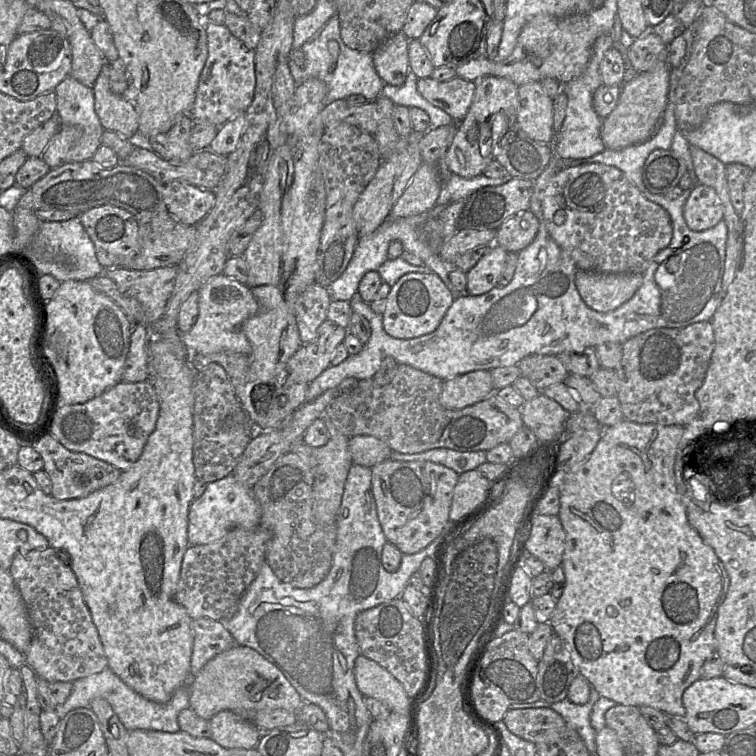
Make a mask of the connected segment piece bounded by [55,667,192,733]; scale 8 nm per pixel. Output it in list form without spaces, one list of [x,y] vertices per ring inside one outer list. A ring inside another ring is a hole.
[[[109,667],[97,674],[77,679],[73,683],[73,689],[64,704],[58,705],[55,712],[62,719],[68,712],[81,707],[89,707],[94,698],[105,699],[112,707],[113,711],[128,731],[132,730],[150,730],[168,733],[177,733],[180,731],[178,724],[178,714],[181,710],[189,707],[189,687],[192,682],[192,676],[188,675],[183,684],[178,687],[170,700],[160,704],[148,700],[130,687],[128,687]]]

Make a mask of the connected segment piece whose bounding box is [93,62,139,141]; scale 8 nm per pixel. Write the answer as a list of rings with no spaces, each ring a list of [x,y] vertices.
[[[107,62],[94,83],[93,93],[95,112],[103,129],[136,141],[139,137],[137,108],[133,101],[111,91]]]

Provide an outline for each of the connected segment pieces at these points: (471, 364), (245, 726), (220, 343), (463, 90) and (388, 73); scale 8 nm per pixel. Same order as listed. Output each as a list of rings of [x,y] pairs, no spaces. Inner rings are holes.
[[[640,143],[620,150],[605,148],[602,152],[594,156],[564,162],[560,162],[563,159],[556,158],[553,152],[553,158],[550,163],[535,179],[530,198],[529,210],[537,217],[539,229],[534,240],[517,253],[516,268],[511,282],[505,287],[496,286],[489,292],[478,296],[461,294],[461,296],[454,299],[438,328],[429,334],[417,338],[396,339],[386,333],[383,328],[382,314],[375,313],[371,309],[369,303],[364,302],[358,293],[361,279],[367,272],[377,271],[388,259],[390,243],[392,241],[399,241],[403,246],[403,250],[412,252],[421,258],[425,264],[424,266],[430,269],[429,273],[436,273],[447,286],[447,284],[451,283],[449,279],[450,266],[446,264],[439,257],[439,254],[435,253],[427,243],[423,232],[425,224],[430,219],[439,218],[441,211],[447,205],[465,200],[472,193],[484,187],[501,185],[511,179],[511,177],[506,175],[502,178],[488,178],[484,174],[480,174],[473,178],[463,178],[452,173],[450,179],[442,184],[441,192],[433,208],[410,217],[396,219],[389,219],[387,217],[373,233],[359,238],[352,258],[345,271],[327,288],[332,301],[349,301],[352,311],[362,315],[368,320],[371,327],[371,336],[358,354],[349,355],[347,359],[337,366],[329,366],[314,379],[308,385],[305,401],[313,401],[325,391],[338,388],[340,383],[347,378],[354,378],[357,380],[371,379],[380,369],[381,362],[385,357],[392,357],[398,365],[408,365],[443,381],[447,381],[469,372],[479,370],[490,371],[498,367],[517,366],[523,358],[533,354],[557,356],[564,352],[582,352],[586,348],[595,348],[607,342],[623,344],[628,339],[655,328],[684,328],[700,321],[711,321],[723,296],[722,277],[725,264],[727,226],[723,219],[716,226],[704,231],[693,231],[687,226],[683,216],[683,207],[693,186],[697,183],[696,179],[694,179],[694,183],[691,187],[683,191],[681,195],[675,199],[667,199],[664,195],[652,194],[645,188],[642,181],[642,168],[647,157],[654,150],[655,145],[645,146],[645,143]],[[594,163],[614,166],[621,170],[629,182],[635,186],[647,200],[661,206],[668,212],[672,223],[671,241],[667,247],[660,250],[653,257],[649,266],[643,273],[643,282],[641,286],[628,301],[610,312],[597,312],[584,303],[575,286],[575,274],[578,269],[573,259],[550,237],[546,229],[542,212],[544,191],[550,179],[559,169],[562,167]]]
[[[221,711],[210,720],[210,739],[228,749],[253,749],[259,742],[259,728],[232,711]]]
[[[224,273],[213,276],[198,290],[198,307],[199,314],[192,328],[184,333],[179,331],[181,342],[190,353],[209,355],[231,351],[250,355],[251,345],[241,326],[258,312],[259,305],[247,285],[225,276]]]
[[[456,76],[447,81],[437,81],[431,77],[417,79],[418,92],[456,122],[460,122],[467,114],[475,89],[473,81]]]
[[[398,32],[379,44],[371,53],[374,68],[385,84],[400,86],[409,72],[409,40]]]

